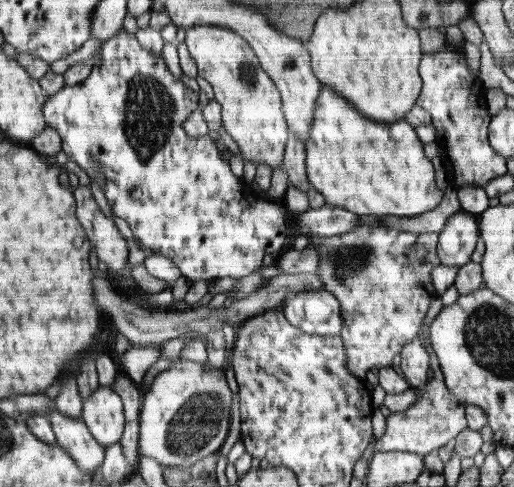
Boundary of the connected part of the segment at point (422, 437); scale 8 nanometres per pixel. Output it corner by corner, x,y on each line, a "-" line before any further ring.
420,329
417,338
429,352
431,376
421,387
421,393
423,393
421,398
418,398
418,389
416,389
415,402
407,410
391,412
386,418
387,424
381,443
379,443
379,451
404,451
425,456
447,442
454,442
457,434
468,427
464,404
459,403
459,400
455,399
455,395
451,394
445,385
437,354
431,345
430,331
423,332

